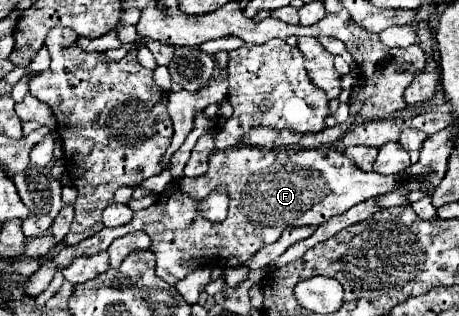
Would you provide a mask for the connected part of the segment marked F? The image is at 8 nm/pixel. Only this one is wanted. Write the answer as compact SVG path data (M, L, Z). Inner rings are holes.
M236 148L220 150L210 154L208 172L192 180L172 180L162 198L146 210L134 212L130 224L122 228L102 228L98 234L74 244L62 246L62 250L52 258L52 262L40 266L36 274L30 276L26 292L38 296L54 278L54 274L70 260L78 256L98 254L108 250L108 246L130 232L142 230L152 238L152 250L156 254L156 274L174 286L190 274L190 262L200 260L200 264L214 268L242 266L248 262L262 246L276 242L284 228L288 226L320 226L328 218L350 210L352 206L382 196L394 190L402 190L410 174L398 172L384 176L378 172L362 172L352 158L336 148L314 148L314 150L268 150L268 148ZM220 184L228 186L230 210L228 218L220 224L208 224L196 206Z

